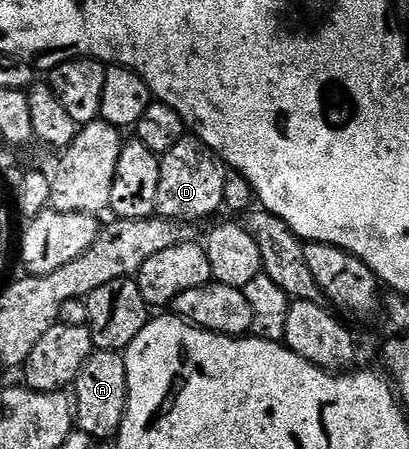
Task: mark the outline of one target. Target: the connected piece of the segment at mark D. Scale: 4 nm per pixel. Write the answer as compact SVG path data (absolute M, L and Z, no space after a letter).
M184 134L181 141L177 141L177 145L173 145L173 149L169 149L169 153L165 153L159 160L161 165L161 181L157 184L157 215L160 219L176 219L178 223L198 224L198 219L207 219L210 215L215 215L221 211L223 207L223 198L225 197L225 177L228 173L228 166L222 159L216 155L213 149L209 149L209 145L205 145L200 139L195 138L194 134Z

